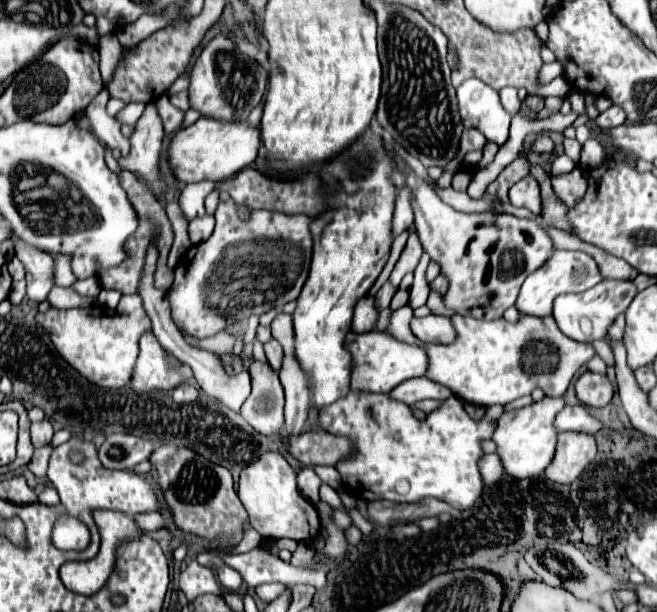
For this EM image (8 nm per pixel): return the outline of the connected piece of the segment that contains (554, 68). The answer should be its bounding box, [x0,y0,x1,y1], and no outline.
[540,61,564,83]

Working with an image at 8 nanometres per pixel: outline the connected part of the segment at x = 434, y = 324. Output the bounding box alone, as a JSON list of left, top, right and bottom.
[410,315,456,343]

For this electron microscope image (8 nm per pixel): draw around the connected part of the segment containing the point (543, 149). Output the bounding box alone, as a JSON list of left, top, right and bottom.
[530,137,554,153]

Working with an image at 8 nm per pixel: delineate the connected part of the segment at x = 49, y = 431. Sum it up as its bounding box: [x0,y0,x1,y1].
[30,421,54,447]

